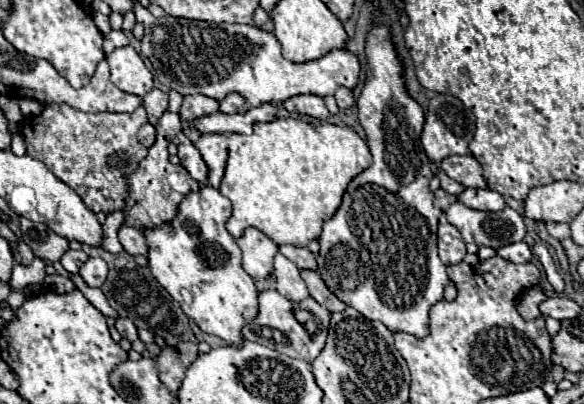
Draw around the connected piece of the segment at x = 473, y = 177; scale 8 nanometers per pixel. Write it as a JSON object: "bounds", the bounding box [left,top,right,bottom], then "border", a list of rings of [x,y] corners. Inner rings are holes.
{"bounds":[440,154,486,188],"border":[[[470,154],[466,156],[448,156],[440,162],[440,168],[456,182],[460,182],[462,186],[474,186],[474,188],[484,188],[486,180],[482,178],[482,166],[478,164],[478,160]]]}

